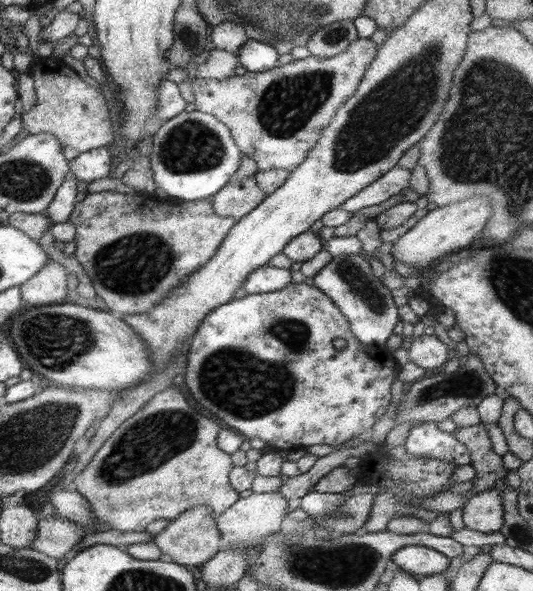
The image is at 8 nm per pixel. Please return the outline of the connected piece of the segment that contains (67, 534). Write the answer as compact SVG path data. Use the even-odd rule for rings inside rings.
M57 517L40 520L37 526L29 548L58 562L64 561L72 552L75 543L87 534L83 526Z

